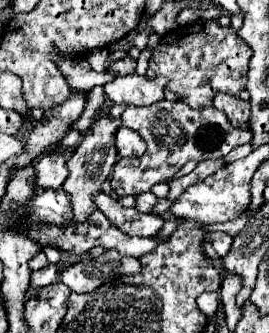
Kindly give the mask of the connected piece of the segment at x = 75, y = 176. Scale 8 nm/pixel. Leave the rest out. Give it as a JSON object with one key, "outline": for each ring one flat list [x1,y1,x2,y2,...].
{"outline":[[100,115,92,123,90,131,84,135,84,139,80,141,80,145,74,149,74,155,68,159,70,175,68,175,66,183,62,185,62,189,72,199,72,207,74,207,74,217,70,219,72,223,86,221,90,217,90,213,98,209,98,205,94,203,94,195,102,191,102,183,110,179,112,167,118,161,118,153,114,149,114,129,118,129,120,125,122,125,120,119,112,119,108,115]]}

